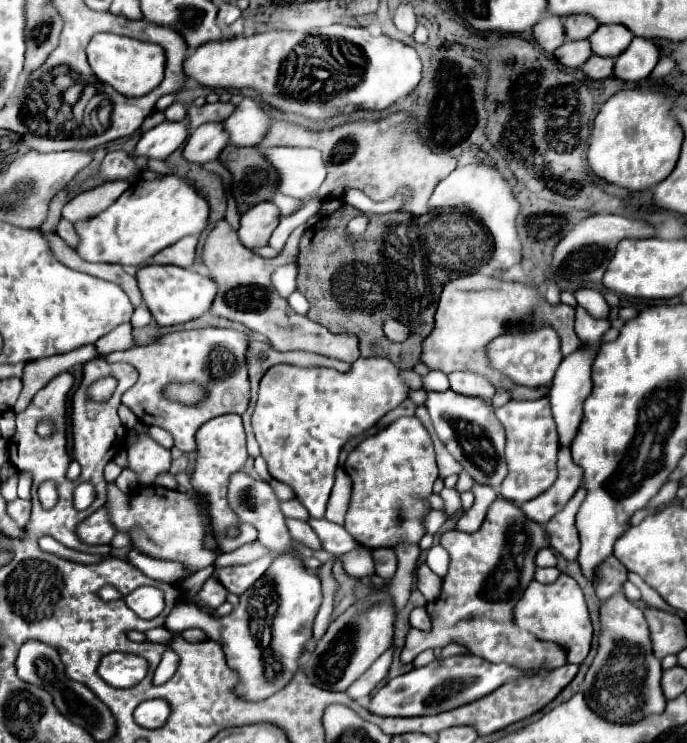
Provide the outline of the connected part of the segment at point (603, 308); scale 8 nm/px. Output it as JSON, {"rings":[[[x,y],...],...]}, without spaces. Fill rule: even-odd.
{"rings":[[[578,288],[574,292],[574,298],[576,302],[586,308],[592,316],[600,316],[600,318],[606,318],[608,316],[608,304],[604,300],[604,296],[598,292],[598,290],[590,290],[590,288]]]}

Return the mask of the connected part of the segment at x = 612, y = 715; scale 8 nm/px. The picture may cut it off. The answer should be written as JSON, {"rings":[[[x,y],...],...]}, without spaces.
{"rings":[[[616,594],[602,604],[600,622],[602,636],[598,654],[580,686],[590,708],[594,708],[596,714],[604,716],[606,720],[616,722],[640,720],[648,714],[664,712],[666,702],[660,688],[662,666],[652,654],[650,632],[642,610],[630,604],[624,594]]]}

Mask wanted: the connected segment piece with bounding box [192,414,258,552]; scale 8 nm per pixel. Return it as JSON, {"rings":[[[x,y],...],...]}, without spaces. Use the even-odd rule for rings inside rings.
{"rings":[[[224,414],[218,418],[212,418],[210,422],[202,424],[200,430],[195,435],[197,445],[197,460],[194,466],[194,474],[192,474],[192,486],[196,488],[196,492],[202,492],[208,496],[210,502],[210,516],[212,516],[212,526],[218,538],[218,546],[222,552],[230,552],[240,548],[242,544],[254,542],[258,532],[252,524],[242,522],[236,512],[228,506],[226,494],[228,494],[228,480],[232,474],[240,472],[244,468],[244,462],[248,458],[246,447],[246,436],[244,432],[242,418],[238,414]],[[238,526],[238,536],[230,538],[226,536],[226,530]]]}

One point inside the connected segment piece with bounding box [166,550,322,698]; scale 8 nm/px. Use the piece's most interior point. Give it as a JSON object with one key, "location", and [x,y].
{"location":[263,638]}

